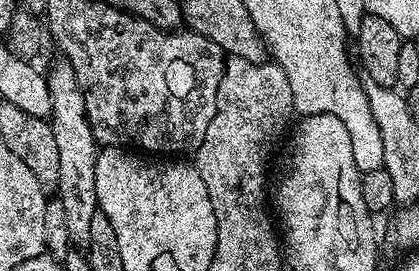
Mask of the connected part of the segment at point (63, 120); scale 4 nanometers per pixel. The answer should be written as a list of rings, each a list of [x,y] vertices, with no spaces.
[[[57,60],[46,70],[50,90],[50,121],[54,141],[58,143],[58,188],[55,197],[60,199],[66,215],[66,229],[70,232],[72,246],[87,248],[90,244],[90,227],[98,207],[94,188],[94,164],[98,143],[85,116],[84,93],[74,76],[74,68],[63,60]]]

